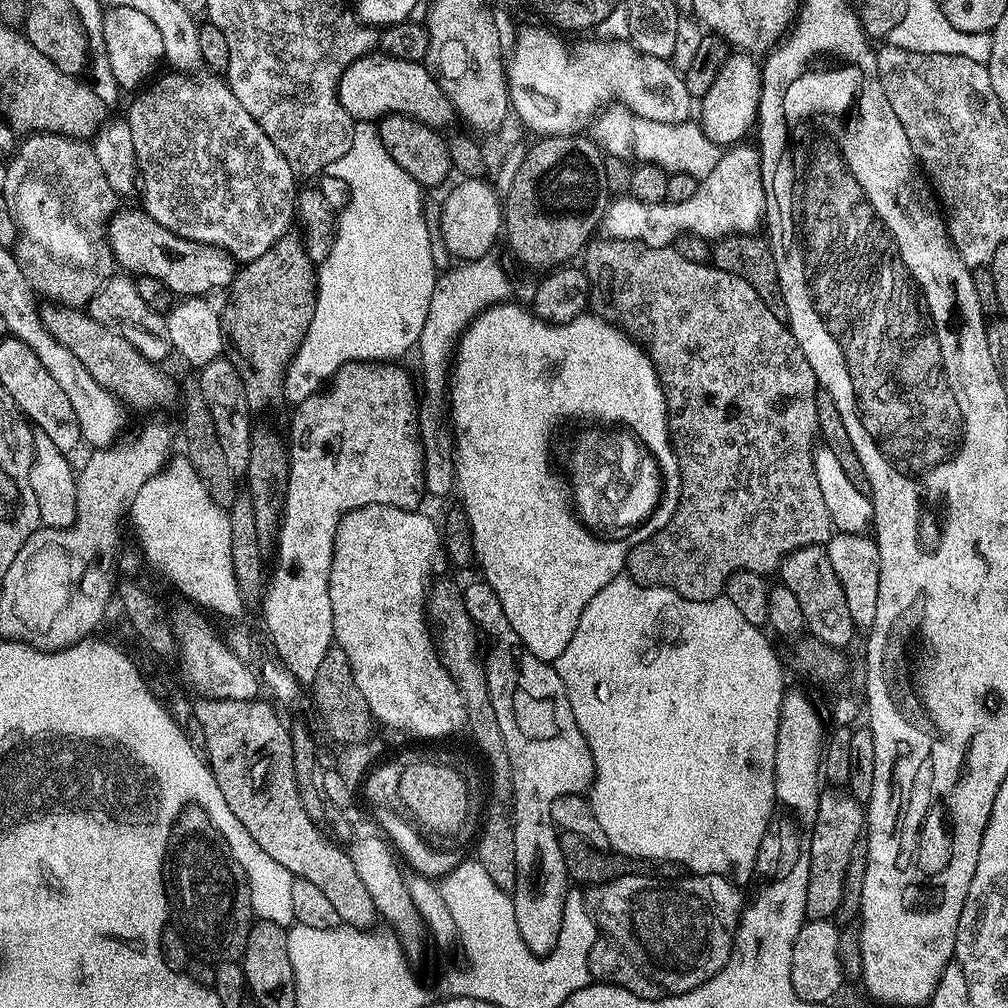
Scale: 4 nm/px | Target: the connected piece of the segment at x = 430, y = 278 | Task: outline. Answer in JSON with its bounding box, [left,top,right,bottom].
[284,123,438,406]

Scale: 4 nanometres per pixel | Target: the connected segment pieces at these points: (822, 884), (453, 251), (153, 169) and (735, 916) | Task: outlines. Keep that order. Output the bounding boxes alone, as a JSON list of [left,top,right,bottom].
[[806,790,866,920],[438,178,502,262],[126,70,298,262],[584,874,742,994]]

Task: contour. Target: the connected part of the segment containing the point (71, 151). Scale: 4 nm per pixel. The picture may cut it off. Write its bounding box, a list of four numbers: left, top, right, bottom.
[2,132,118,309]

